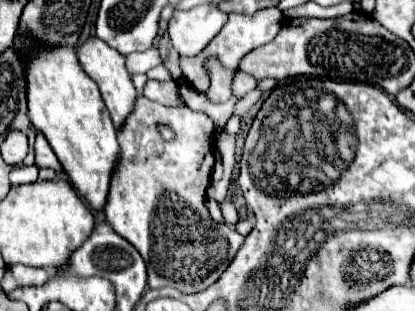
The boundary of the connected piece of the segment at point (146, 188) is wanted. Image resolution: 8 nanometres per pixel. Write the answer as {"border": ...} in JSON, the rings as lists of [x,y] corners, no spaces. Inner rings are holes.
{"border":[[[141,98],[135,104],[133,114],[127,118],[125,126],[117,132],[117,140],[121,146],[121,162],[117,164],[117,170],[111,180],[109,198],[105,204],[105,216],[107,222],[113,226],[113,230],[129,240],[137,248],[137,252],[143,256],[147,264],[149,274],[149,288],[177,288],[183,294],[195,294],[205,288],[209,288],[229,266],[229,262],[235,258],[237,250],[243,244],[243,236],[231,228],[227,232],[227,226],[219,226],[211,220],[207,208],[205,208],[205,190],[211,180],[211,170],[215,164],[215,144],[209,142],[213,134],[213,120],[207,114],[193,112],[187,106],[177,108],[165,108],[159,104],[151,104],[149,100]],[[157,126],[169,126],[175,134],[173,142],[167,142],[161,138]]]}

